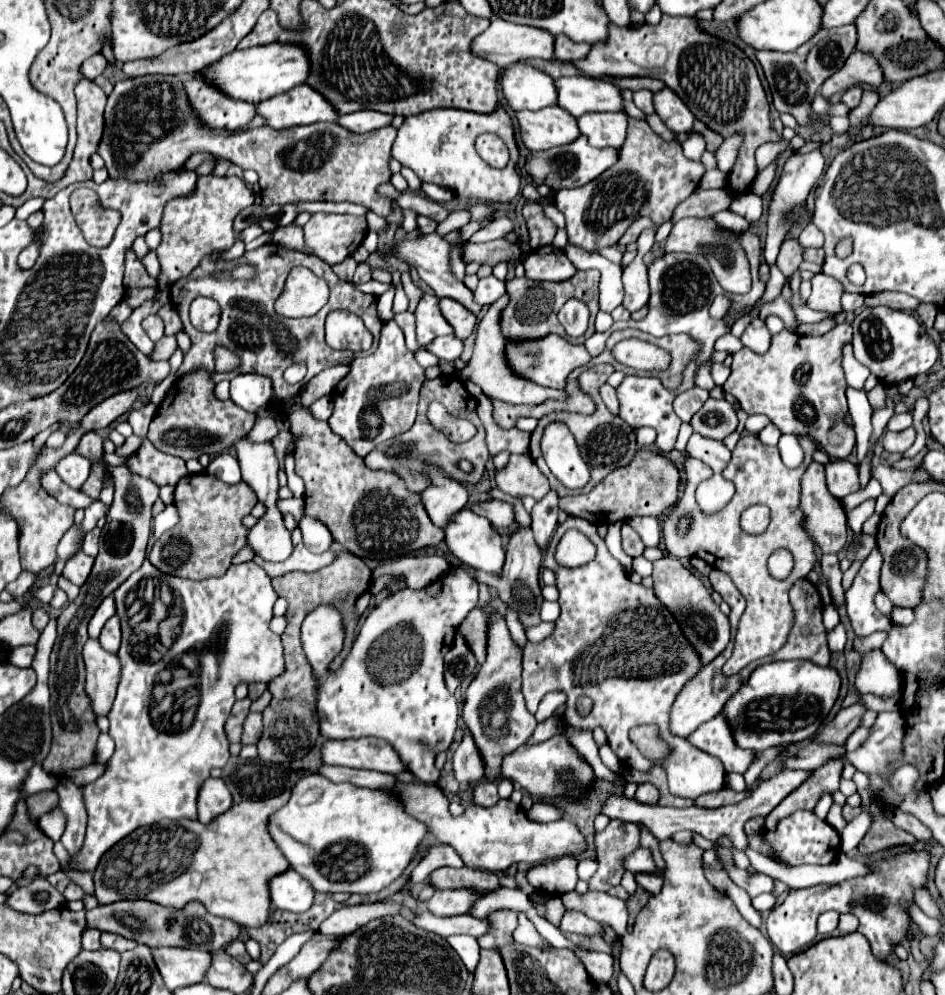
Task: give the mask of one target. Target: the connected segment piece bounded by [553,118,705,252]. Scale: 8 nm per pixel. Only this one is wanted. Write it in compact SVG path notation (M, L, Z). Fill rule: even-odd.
M629 118L629 136L619 150L619 162L581 188L557 190L553 204L565 214L569 244L587 252L599 252L615 246L625 230L641 216L651 218L655 224L669 220L673 210L695 192L703 172L701 162L691 162L683 156L681 144L665 142L645 120Z

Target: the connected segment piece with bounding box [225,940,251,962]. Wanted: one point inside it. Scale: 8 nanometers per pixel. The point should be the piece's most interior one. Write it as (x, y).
(237, 949)

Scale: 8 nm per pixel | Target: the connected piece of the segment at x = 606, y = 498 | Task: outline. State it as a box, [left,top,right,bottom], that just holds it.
[559,450,681,526]

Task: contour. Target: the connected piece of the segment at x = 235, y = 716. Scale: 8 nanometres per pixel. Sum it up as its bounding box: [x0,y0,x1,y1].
[225,698,251,742]

